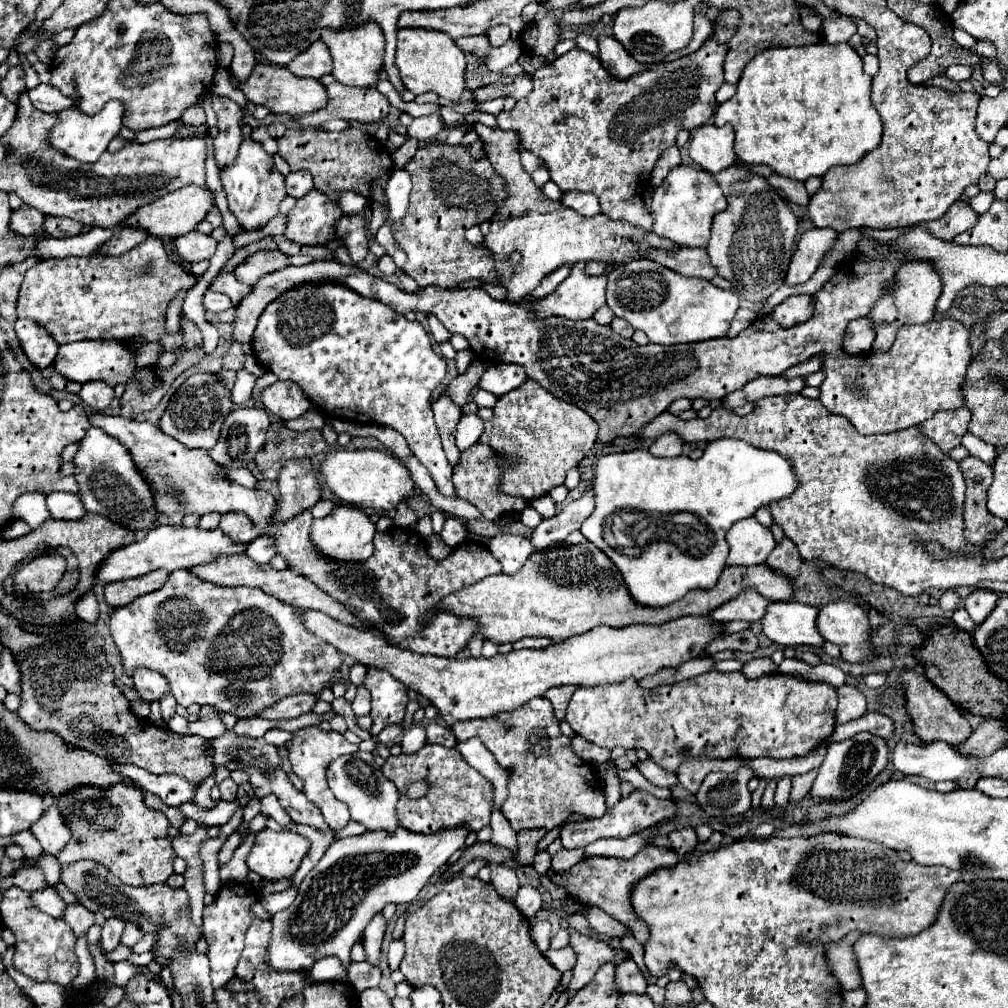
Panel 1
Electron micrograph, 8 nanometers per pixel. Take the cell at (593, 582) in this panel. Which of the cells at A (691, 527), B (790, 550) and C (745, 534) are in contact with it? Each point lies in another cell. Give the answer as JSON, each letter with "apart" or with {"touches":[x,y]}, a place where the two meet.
{"A":{"touches":[627,587]},"B":{"touches":[779,573]},"C":{"touches":[745,565]}}

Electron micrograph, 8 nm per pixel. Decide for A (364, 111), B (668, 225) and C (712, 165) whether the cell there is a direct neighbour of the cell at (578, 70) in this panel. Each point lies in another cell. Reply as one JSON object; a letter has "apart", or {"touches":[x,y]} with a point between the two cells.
{"A":"apart","B":{"touches":[652,219]},"C":{"touches":[699,126]}}

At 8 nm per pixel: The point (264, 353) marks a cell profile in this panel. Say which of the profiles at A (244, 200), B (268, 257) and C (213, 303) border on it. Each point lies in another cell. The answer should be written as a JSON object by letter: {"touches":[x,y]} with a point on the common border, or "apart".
{"A":"apart","B":"apart","C":"apart"}

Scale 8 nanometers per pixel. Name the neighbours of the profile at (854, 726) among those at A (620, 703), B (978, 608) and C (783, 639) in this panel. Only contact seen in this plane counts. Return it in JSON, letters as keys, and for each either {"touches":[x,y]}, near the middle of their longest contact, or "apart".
{"A":{"touches":[831,733]},"B":"apart","C":"apart"}

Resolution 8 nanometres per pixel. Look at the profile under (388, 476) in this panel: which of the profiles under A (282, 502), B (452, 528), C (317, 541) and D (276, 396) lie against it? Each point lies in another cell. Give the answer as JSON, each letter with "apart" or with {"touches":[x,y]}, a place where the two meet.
{"A":{"touches":[320,478]},"B":"apart","C":{"touches":[352,505]},"D":"apart"}

